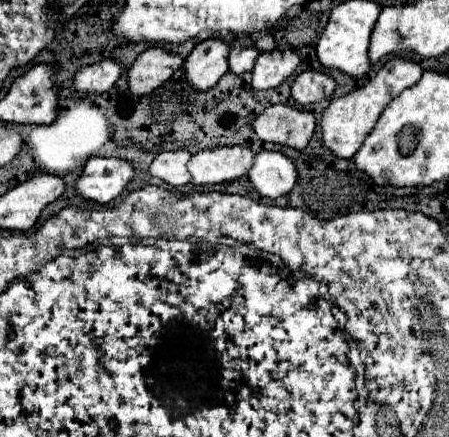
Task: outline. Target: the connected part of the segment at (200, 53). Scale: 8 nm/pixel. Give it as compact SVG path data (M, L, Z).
M220 39L198 43L184 61L184 73L190 87L196 91L212 89L228 71L228 53L230 47Z

